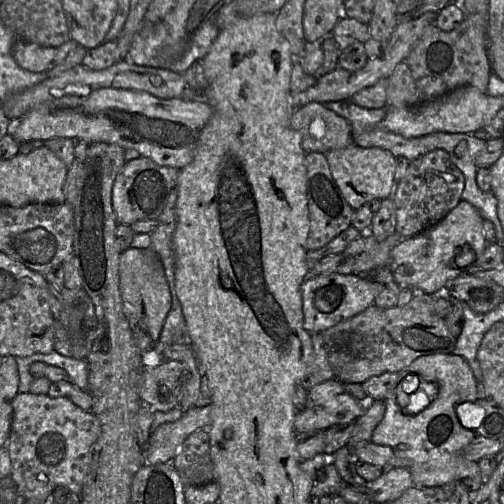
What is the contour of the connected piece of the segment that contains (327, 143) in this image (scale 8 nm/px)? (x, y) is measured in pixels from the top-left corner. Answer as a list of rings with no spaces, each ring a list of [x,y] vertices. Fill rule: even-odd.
[[[311,102],[296,108],[291,127],[302,135],[302,148],[308,153],[328,153],[353,143],[350,123],[327,105]]]

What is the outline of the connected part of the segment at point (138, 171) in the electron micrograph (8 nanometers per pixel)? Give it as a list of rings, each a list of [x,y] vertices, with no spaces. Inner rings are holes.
[[[142,155],[126,161],[112,188],[112,205],[117,223],[130,226],[140,220],[157,219],[164,209],[169,193],[177,186],[179,171],[180,169],[160,165]]]

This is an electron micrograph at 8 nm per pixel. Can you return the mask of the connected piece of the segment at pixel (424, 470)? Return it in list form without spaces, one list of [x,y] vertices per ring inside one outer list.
[[[431,354],[420,356],[398,372],[398,383],[418,375],[420,379],[435,383],[438,392],[435,399],[418,414],[404,412],[396,399],[396,388],[383,400],[386,410],[383,419],[372,432],[371,440],[378,445],[392,448],[394,454],[405,461],[417,487],[440,486],[467,477],[481,477],[478,462],[467,460],[463,451],[476,436],[465,428],[457,415],[456,407],[464,402],[477,401],[477,381],[466,360],[455,354]]]

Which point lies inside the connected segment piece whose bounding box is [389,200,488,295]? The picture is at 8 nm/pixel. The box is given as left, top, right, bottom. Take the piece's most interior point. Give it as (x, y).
(452, 247)

